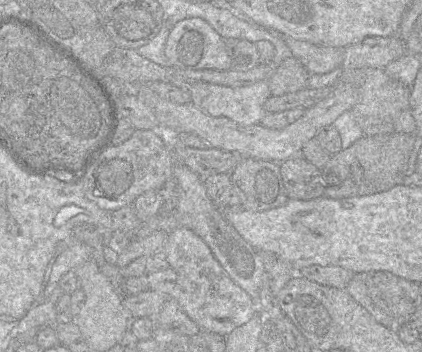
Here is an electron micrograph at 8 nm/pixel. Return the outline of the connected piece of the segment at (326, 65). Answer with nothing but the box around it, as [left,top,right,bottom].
[278,35,344,75]

